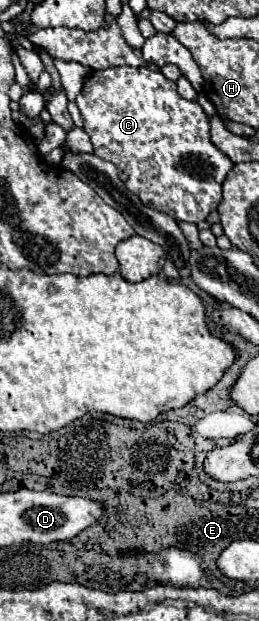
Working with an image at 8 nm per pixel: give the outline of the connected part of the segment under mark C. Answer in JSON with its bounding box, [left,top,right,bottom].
[77,66,235,224]

